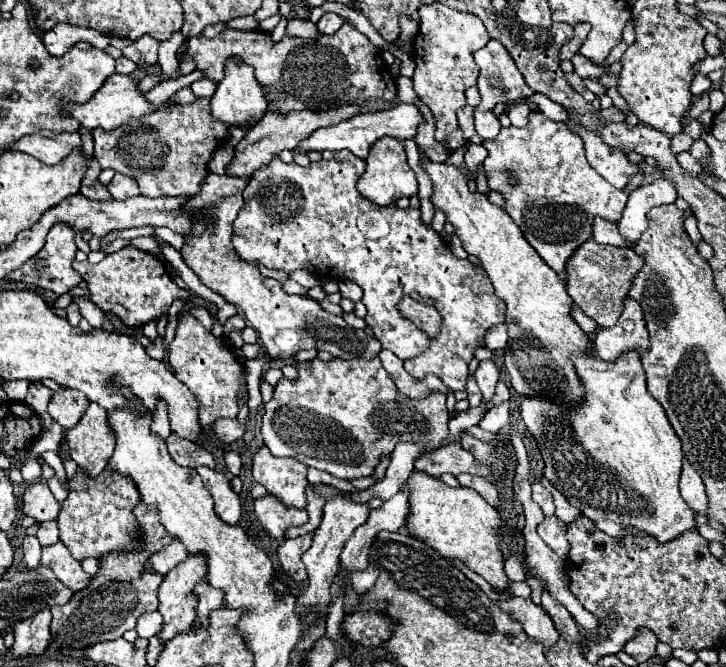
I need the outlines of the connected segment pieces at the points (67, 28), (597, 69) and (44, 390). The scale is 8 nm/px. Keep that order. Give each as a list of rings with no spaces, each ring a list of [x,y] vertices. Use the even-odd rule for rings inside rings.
[[[58,23],[54,29],[50,29],[42,35],[42,41],[44,41],[44,47],[48,49],[48,53],[60,57],[78,41],[88,41],[94,47],[104,49],[110,43],[110,37],[102,35],[94,29],[76,27],[76,25],[70,25],[70,23]]]
[[[574,55],[572,59],[572,65],[574,65],[574,71],[578,73],[580,77],[600,77],[606,72],[606,66],[598,66],[590,63],[586,57],[582,55]]]
[[[32,383],[30,391],[26,395],[28,405],[32,405],[32,409],[36,409],[36,413],[40,413],[40,417],[42,417],[43,430],[49,429],[52,425],[53,419],[46,413],[46,405],[48,405],[52,395],[54,393],[46,385],[42,385],[42,383]]]

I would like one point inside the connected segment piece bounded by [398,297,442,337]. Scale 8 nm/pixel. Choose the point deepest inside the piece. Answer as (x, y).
(426, 317)

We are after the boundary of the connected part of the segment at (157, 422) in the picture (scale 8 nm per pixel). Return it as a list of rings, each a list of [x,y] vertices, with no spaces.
[[[162,399],[156,403],[156,411],[154,411],[154,423],[152,429],[156,429],[156,433],[160,433],[160,437],[168,437],[170,435],[170,421],[168,421],[168,403],[164,403]]]

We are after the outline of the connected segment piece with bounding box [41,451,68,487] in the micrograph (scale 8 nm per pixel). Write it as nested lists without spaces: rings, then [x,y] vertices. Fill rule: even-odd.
[[[46,451],[41,455],[44,458],[44,460],[54,469],[55,474],[59,477],[61,482],[67,487],[68,480],[63,463],[59,455],[54,451]]]

